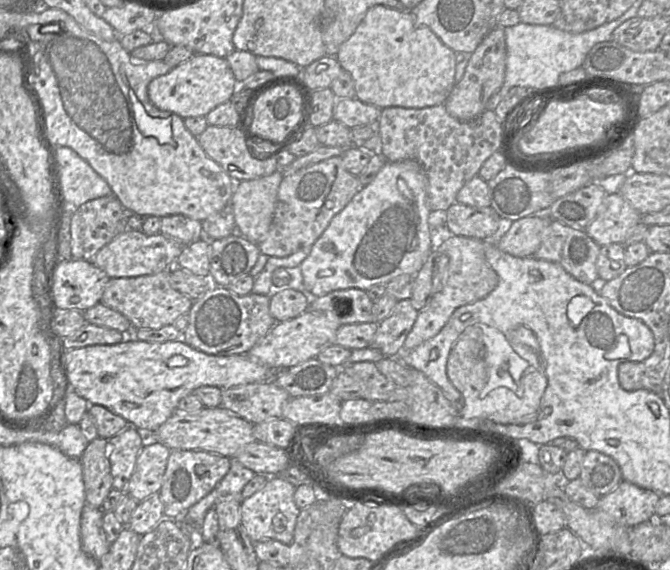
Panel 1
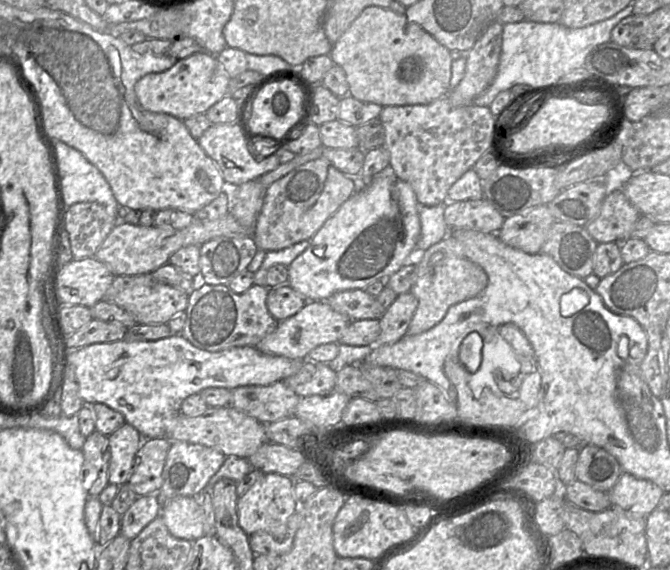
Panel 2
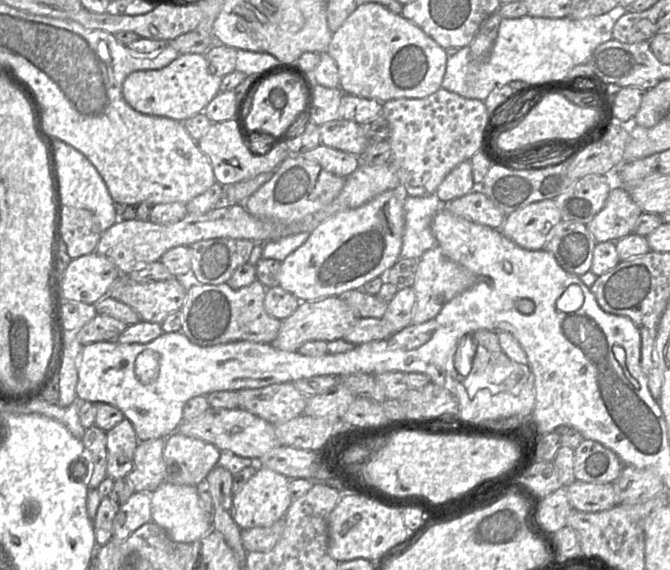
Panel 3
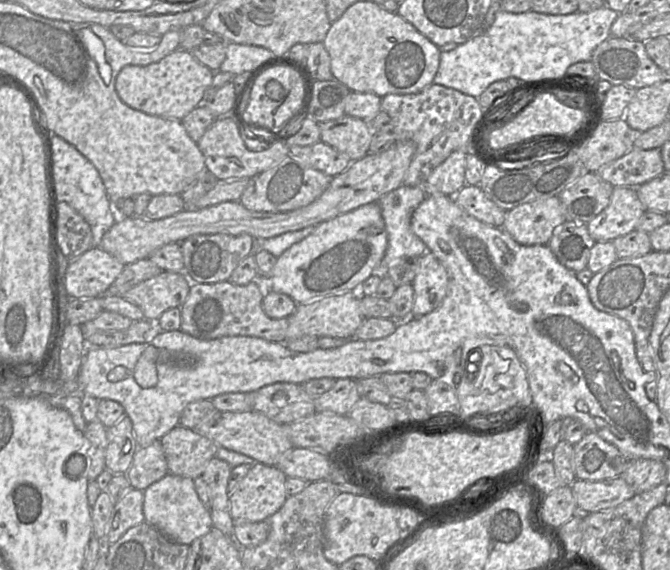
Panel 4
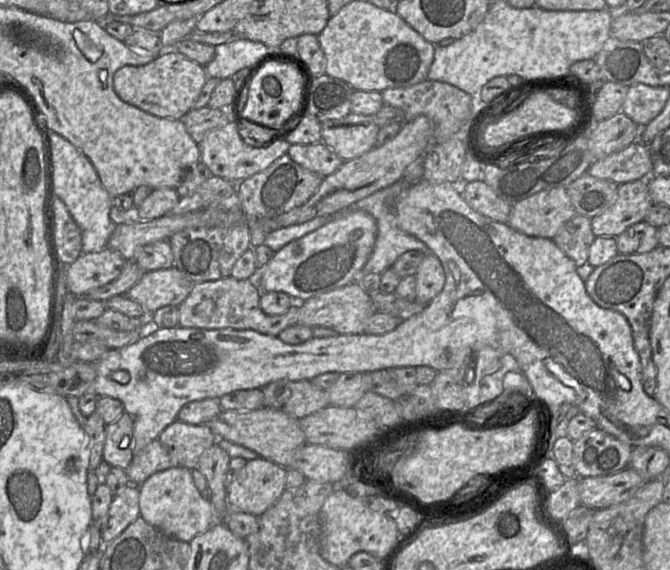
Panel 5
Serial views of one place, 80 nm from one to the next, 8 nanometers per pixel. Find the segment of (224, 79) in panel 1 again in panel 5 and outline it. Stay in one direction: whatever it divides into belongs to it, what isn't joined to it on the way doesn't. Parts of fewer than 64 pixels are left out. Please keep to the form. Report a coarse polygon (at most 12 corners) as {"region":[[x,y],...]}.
{"region":[[175,49],[113,76],[127,104],[183,119],[208,77]]}

